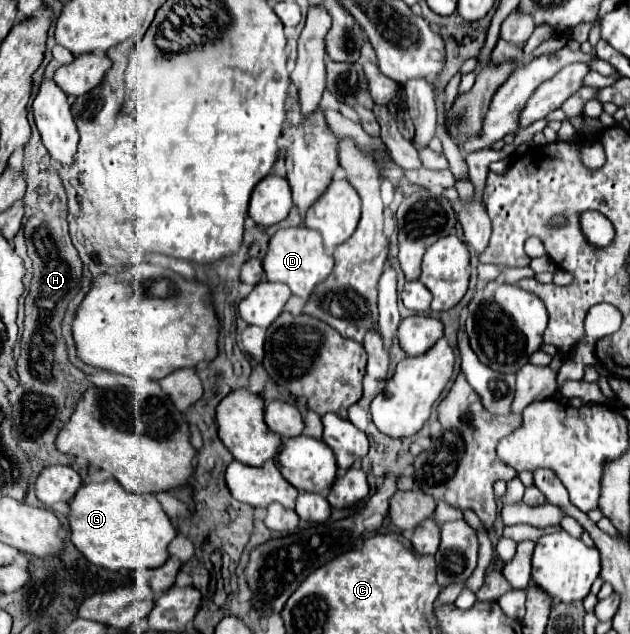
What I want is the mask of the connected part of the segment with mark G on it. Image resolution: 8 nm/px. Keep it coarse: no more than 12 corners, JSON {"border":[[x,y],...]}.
{"border":[[82,485],[70,539],[94,565],[154,569],[176,537],[154,495]]}

